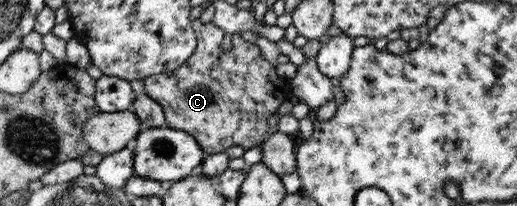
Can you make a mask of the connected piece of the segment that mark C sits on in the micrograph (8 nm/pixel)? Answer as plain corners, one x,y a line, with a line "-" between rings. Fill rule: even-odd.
199,19
193,21
193,29
199,39
196,51
173,72
144,78
144,93
161,105
168,127
193,134
206,156
226,151
233,145
246,150
260,145
269,135
269,118
293,95
291,83
265,60
260,46
246,41
239,32
229,34
215,23
203,24

